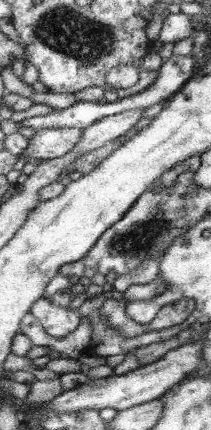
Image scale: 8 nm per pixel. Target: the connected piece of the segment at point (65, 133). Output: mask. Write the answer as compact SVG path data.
M61 128L39 130L30 138L29 146L21 155L21 160L45 161L63 157L72 151L83 135L82 129Z

